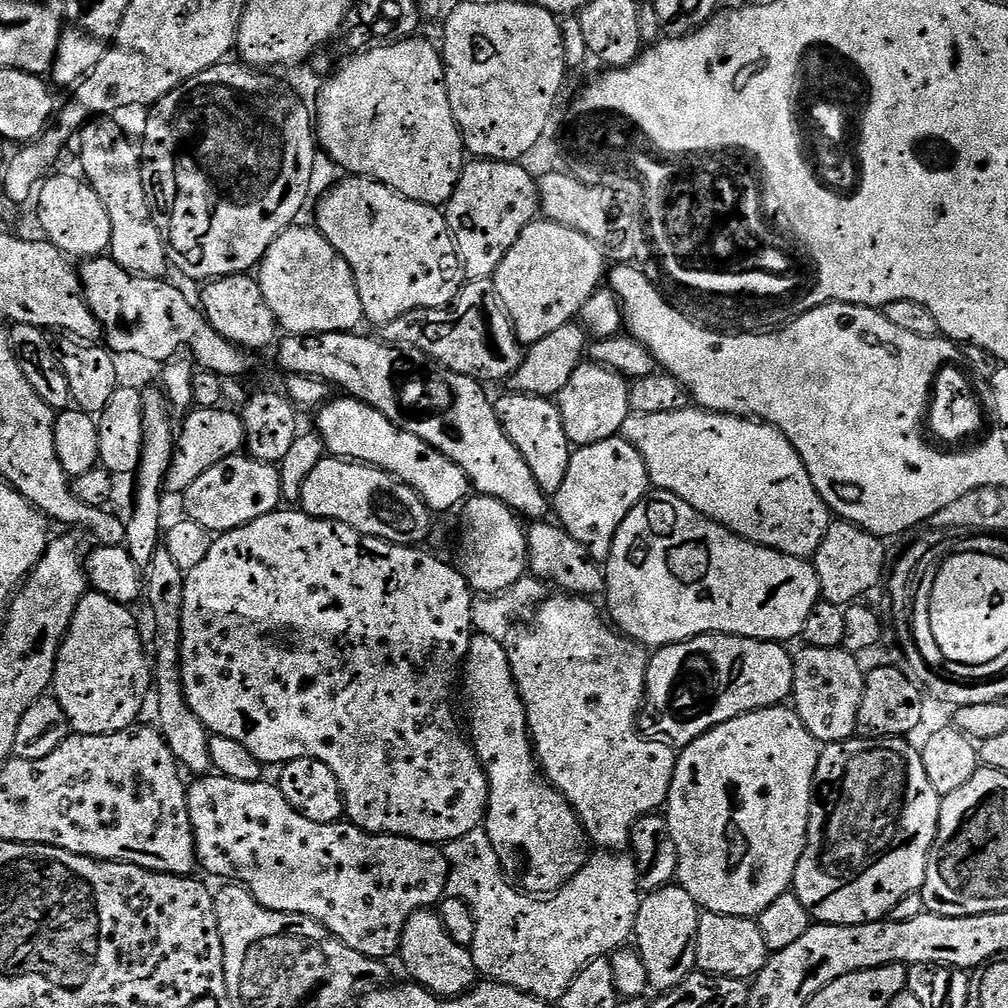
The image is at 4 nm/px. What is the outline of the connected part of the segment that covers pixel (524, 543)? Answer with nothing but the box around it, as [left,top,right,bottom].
[454,494,529,595]

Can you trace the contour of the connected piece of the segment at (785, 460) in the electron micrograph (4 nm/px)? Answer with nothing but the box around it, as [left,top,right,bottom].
[619,406,834,558]

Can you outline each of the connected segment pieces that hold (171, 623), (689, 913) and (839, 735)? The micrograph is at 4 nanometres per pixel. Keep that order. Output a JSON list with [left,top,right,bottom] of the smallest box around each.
[[146,546,213,774],[634,882,701,990],[792,646,866,745]]

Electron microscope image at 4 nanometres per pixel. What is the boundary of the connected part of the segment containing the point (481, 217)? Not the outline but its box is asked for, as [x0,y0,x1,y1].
[446,158,538,280]

